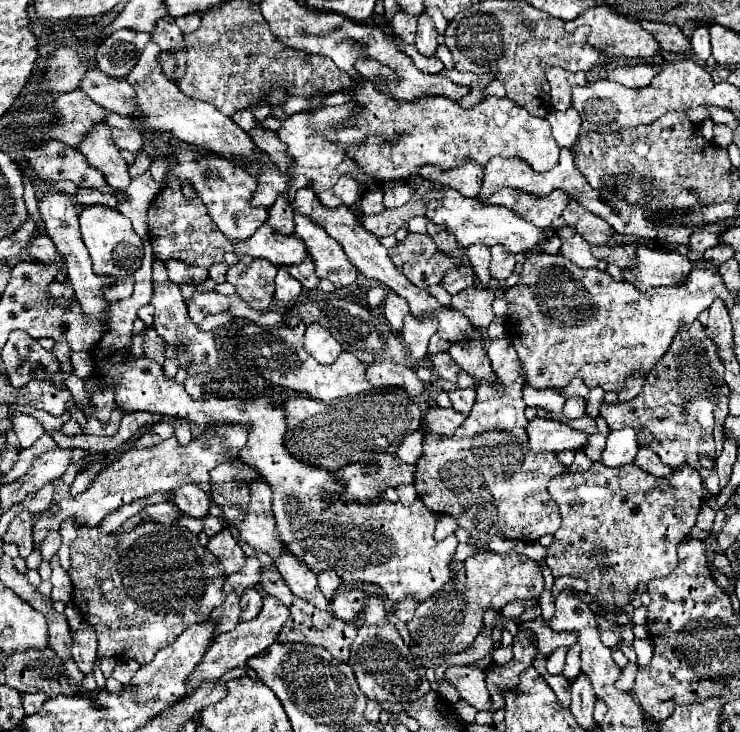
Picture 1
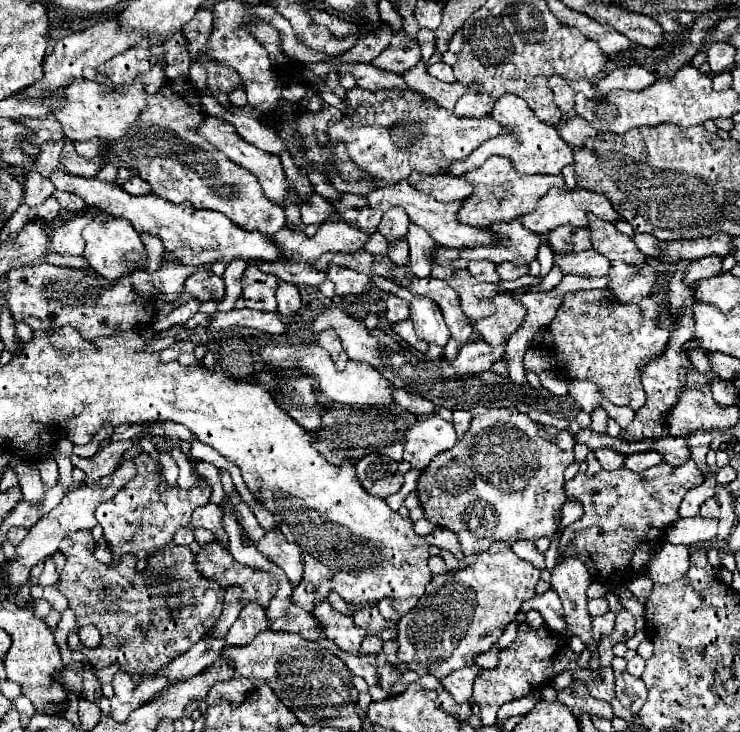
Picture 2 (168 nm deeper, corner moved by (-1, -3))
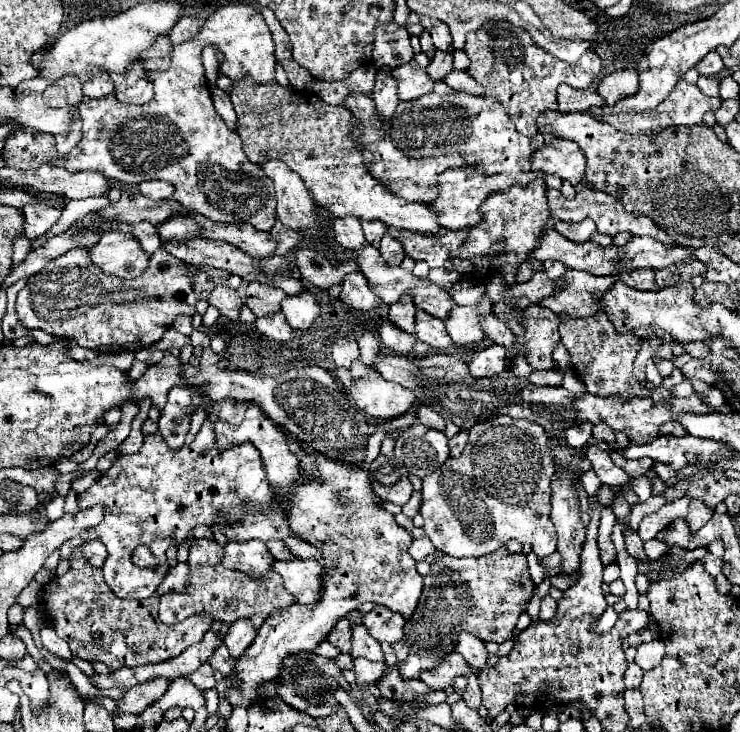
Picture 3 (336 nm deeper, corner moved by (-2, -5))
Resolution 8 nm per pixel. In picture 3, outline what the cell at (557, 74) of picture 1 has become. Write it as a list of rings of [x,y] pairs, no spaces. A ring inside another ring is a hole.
[[[561,84],[557,90],[559,112],[587,112],[591,106],[603,106],[605,100],[589,90],[577,90],[567,84]]]

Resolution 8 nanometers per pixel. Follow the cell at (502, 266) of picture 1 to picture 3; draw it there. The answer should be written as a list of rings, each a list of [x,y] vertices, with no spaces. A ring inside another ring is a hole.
[[[525,260],[519,268],[517,268],[517,282],[527,282],[535,272],[544,270],[543,262],[538,260]]]

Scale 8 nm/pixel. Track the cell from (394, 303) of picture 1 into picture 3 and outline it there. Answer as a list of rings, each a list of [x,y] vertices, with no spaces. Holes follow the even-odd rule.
[[[403,294],[399,302],[389,306],[389,320],[403,332],[415,332],[415,314],[417,306],[411,294]]]

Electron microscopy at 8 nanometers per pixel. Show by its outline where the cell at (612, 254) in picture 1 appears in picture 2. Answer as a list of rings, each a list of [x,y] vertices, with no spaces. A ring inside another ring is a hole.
[[[586,250],[568,256],[556,256],[554,264],[558,264],[566,274],[590,274],[590,276],[606,276],[610,272],[610,260],[596,250]]]

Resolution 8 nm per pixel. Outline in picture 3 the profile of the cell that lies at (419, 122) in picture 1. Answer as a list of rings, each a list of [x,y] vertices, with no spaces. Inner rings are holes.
[[[557,138],[551,146],[543,146],[533,154],[533,170],[555,174],[577,186],[585,174],[585,156],[575,142]]]

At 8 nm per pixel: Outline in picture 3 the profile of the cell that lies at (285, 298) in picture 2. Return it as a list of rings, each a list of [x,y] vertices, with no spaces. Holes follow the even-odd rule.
[[[303,294],[303,296],[287,296],[287,300],[283,300],[281,312],[285,314],[291,328],[307,330],[317,320],[321,308],[315,294]]]

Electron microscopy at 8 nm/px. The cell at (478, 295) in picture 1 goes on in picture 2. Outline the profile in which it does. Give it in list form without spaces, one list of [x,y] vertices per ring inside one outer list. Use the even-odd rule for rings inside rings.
[[[504,292],[496,294],[490,302],[496,308],[492,316],[486,316],[480,320],[468,318],[468,322],[480,336],[484,336],[488,344],[498,346],[504,340],[508,340],[508,336],[522,324],[526,310],[518,300],[514,300],[510,294],[504,294]]]

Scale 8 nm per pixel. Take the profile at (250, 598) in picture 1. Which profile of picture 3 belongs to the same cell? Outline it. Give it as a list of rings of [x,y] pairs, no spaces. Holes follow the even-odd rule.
[[[237,620],[231,624],[227,636],[225,636],[225,646],[229,648],[229,654],[233,658],[239,658],[253,642],[255,638],[255,628],[251,624],[251,620]]]

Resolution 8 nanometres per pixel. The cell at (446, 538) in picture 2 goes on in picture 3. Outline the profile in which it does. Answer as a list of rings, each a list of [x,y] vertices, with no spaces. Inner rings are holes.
[[[421,536],[421,538],[413,538],[408,551],[416,561],[421,561],[425,560],[427,554],[435,552],[435,546],[431,544],[431,540],[427,536]]]

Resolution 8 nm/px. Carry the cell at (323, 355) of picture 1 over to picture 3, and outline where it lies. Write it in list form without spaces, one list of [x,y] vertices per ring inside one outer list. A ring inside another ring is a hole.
[[[337,340],[333,344],[333,362],[339,368],[351,368],[351,362],[359,358],[359,348],[355,340]]]

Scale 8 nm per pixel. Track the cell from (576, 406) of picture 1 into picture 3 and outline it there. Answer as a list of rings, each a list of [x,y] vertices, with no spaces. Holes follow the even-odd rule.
[[[583,422],[583,424],[575,426],[575,428],[567,428],[565,430],[565,442],[567,442],[567,446],[571,446],[575,450],[583,450],[587,446],[587,440],[591,438],[591,428],[593,426],[587,424],[587,422]]]

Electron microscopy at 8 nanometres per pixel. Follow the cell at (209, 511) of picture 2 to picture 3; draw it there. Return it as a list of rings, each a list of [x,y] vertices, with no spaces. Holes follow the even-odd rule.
[[[259,540],[229,542],[223,548],[225,548],[223,566],[245,572],[249,576],[259,576],[259,578],[265,576],[265,572],[271,570],[271,562],[275,562],[265,542]]]

